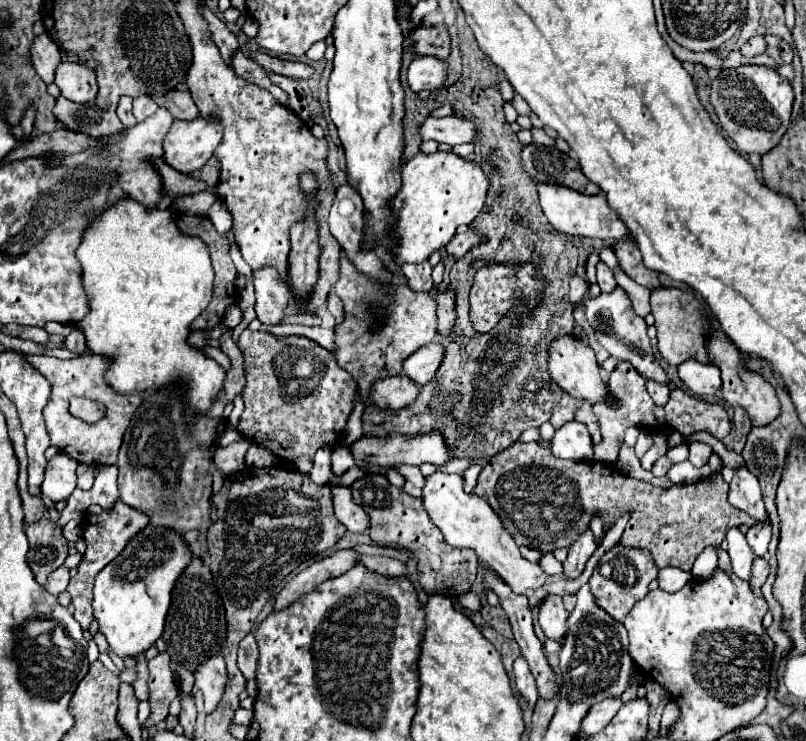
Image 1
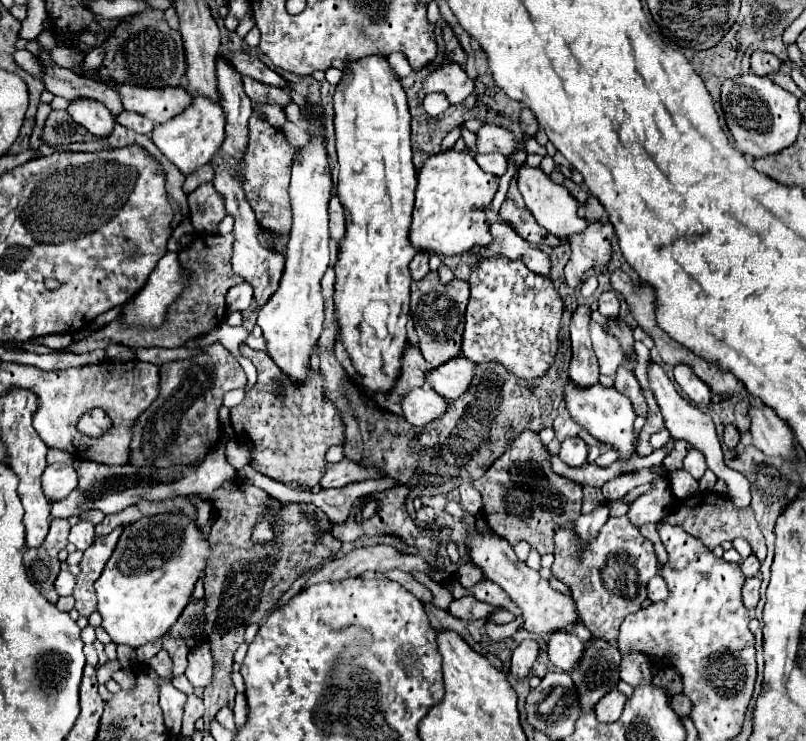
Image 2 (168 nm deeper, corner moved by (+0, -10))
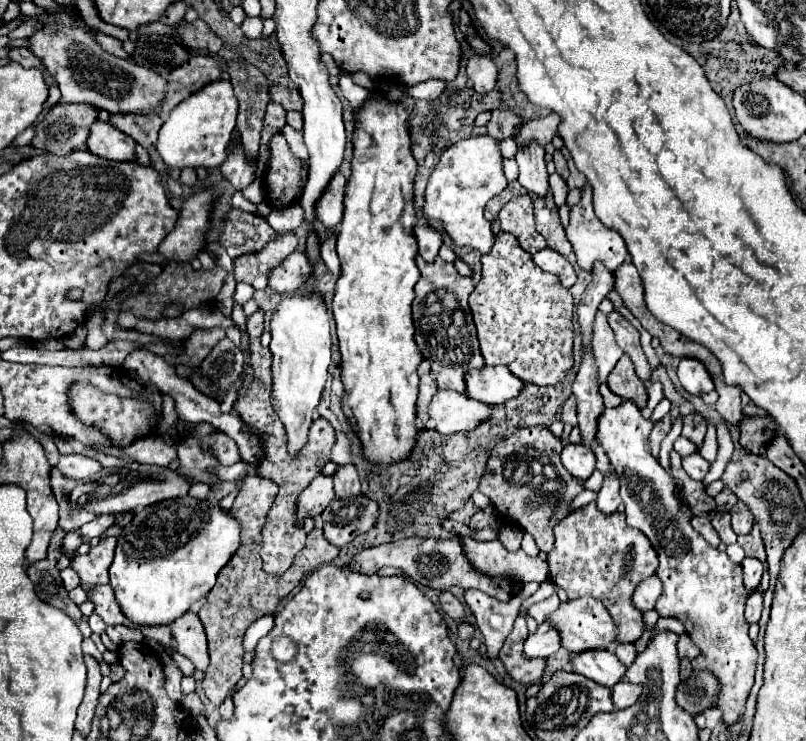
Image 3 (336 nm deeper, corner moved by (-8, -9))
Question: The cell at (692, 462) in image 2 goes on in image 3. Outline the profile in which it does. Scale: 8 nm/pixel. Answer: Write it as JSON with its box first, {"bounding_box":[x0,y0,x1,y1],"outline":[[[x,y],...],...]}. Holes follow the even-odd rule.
{"bounding_box":[683,452,709,480],"outline":[[[699,452],[683,458],[683,470],[693,478],[693,480],[703,480],[707,470],[709,470],[709,462],[705,458],[699,456]]]}

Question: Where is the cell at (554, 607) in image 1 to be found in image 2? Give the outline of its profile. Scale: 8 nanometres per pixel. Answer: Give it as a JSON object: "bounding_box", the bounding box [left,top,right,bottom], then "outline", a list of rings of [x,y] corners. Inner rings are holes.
{"bounding_box":[547,629,585,671],"outline":[[[557,629],[549,635],[547,639],[547,653],[549,653],[549,661],[563,669],[563,671],[571,671],[573,663],[577,663],[577,659],[581,657],[581,647],[585,647],[577,635],[573,635],[567,629]]]}

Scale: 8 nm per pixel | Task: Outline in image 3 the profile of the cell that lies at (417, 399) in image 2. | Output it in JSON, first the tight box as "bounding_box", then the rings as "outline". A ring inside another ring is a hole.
{"bounding_box":[429,390,491,434],"outline":[[[439,390],[429,406],[429,418],[441,434],[469,432],[491,418],[491,406],[453,390]]]}

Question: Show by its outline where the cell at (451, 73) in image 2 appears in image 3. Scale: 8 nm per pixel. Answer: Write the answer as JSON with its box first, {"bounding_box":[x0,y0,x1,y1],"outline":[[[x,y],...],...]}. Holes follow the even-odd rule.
{"bounding_box":[467,54,499,94],"outline":[[[473,54],[467,62],[467,76],[473,82],[475,92],[487,94],[495,88],[499,74],[499,66],[495,64],[493,56],[483,56],[483,54]]]}

